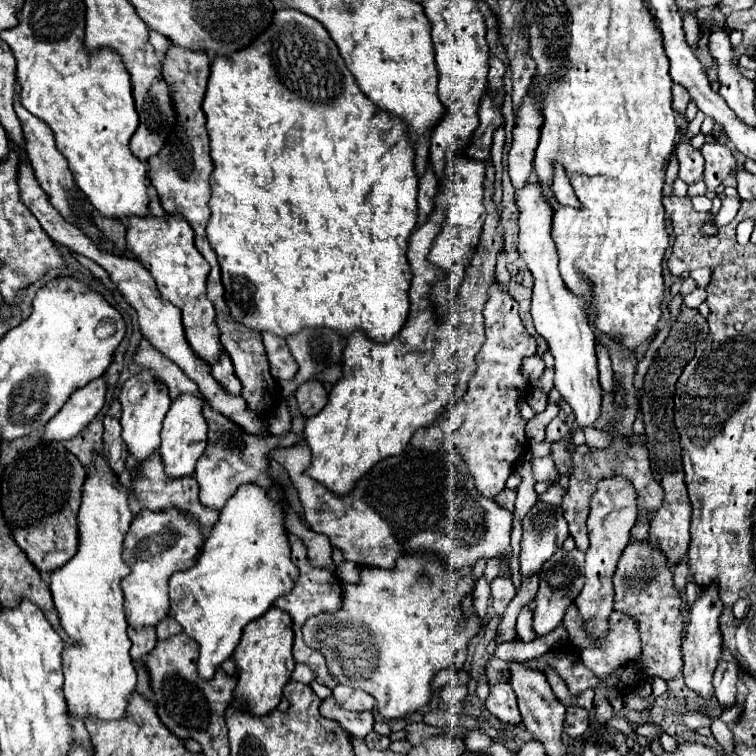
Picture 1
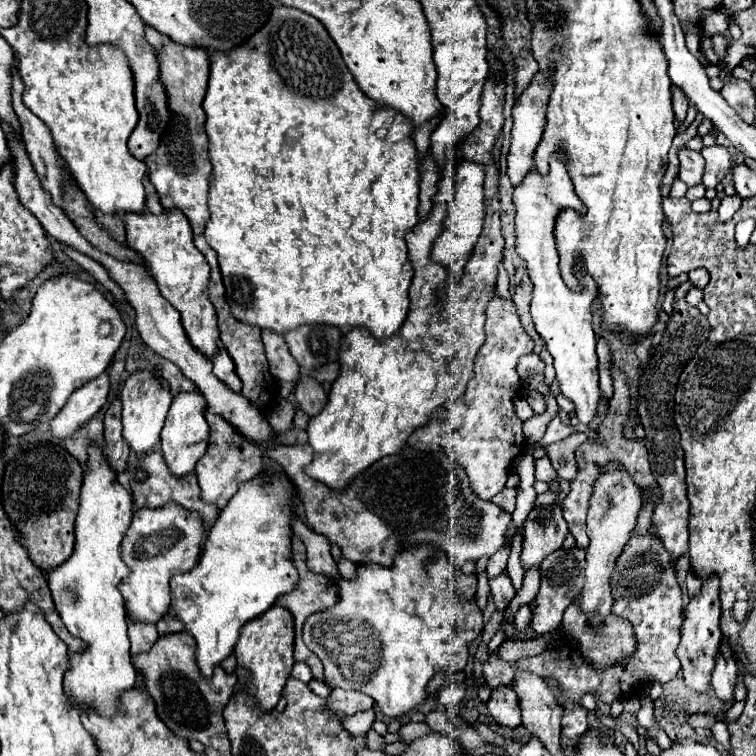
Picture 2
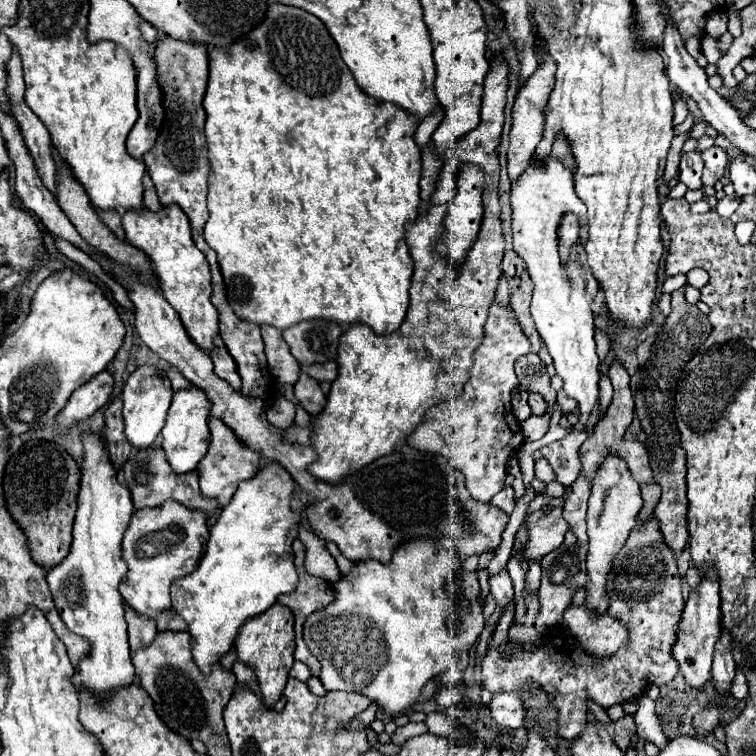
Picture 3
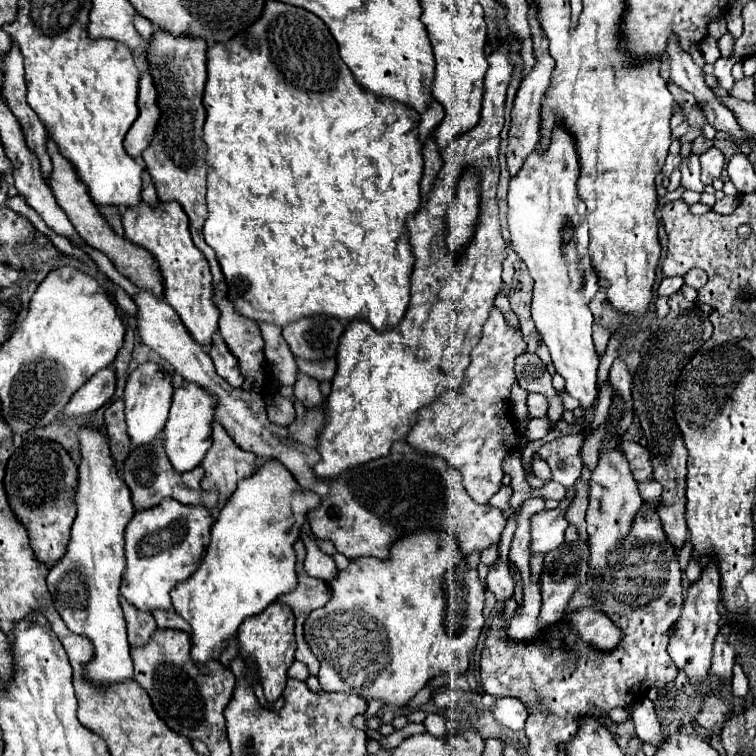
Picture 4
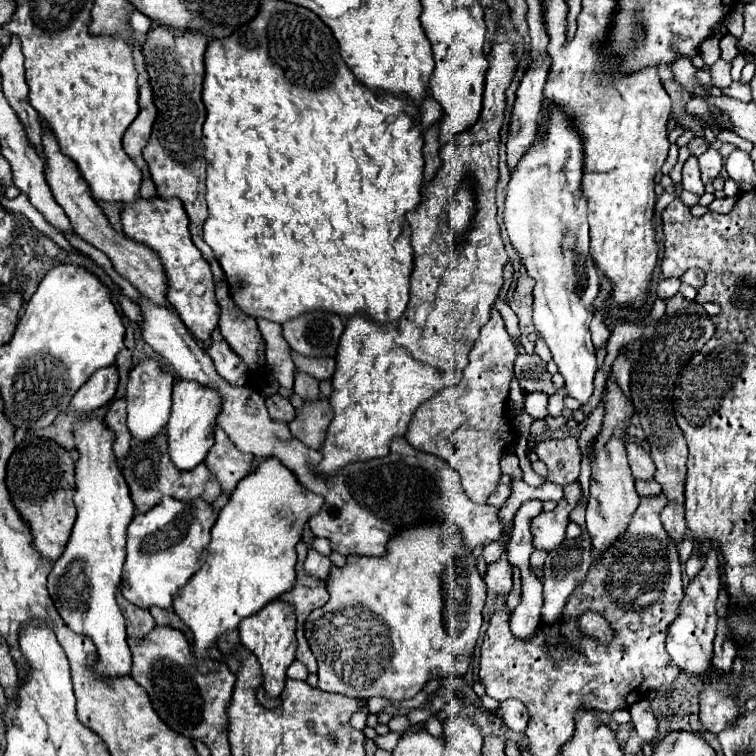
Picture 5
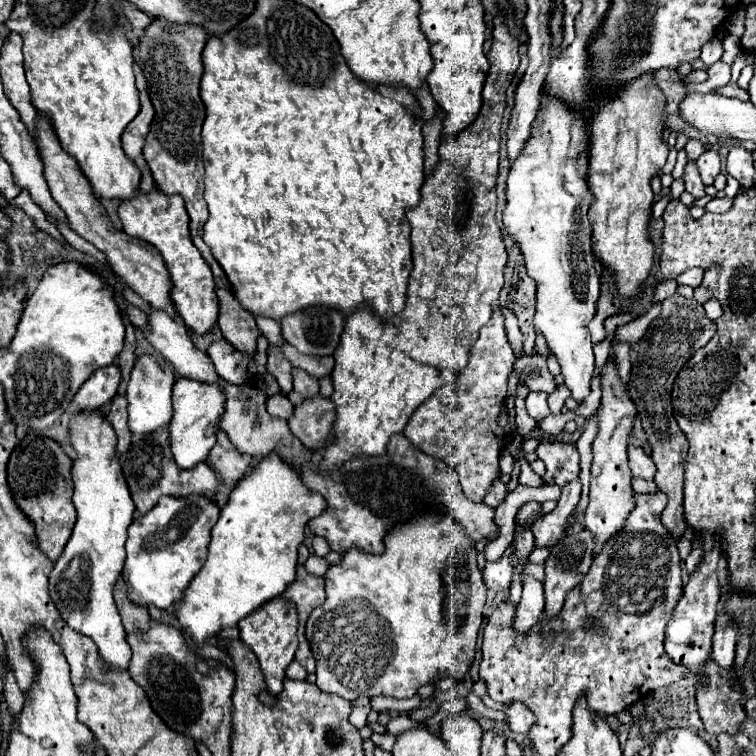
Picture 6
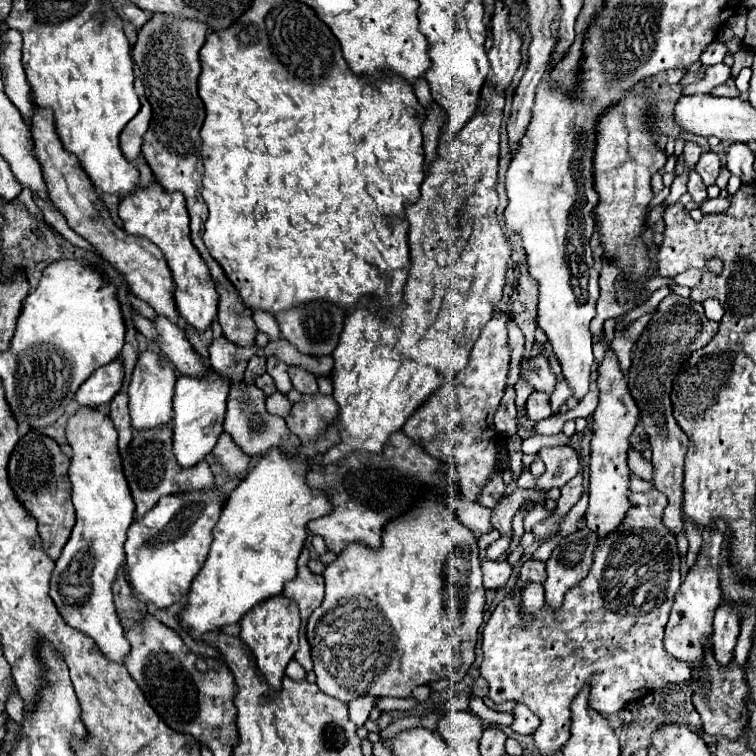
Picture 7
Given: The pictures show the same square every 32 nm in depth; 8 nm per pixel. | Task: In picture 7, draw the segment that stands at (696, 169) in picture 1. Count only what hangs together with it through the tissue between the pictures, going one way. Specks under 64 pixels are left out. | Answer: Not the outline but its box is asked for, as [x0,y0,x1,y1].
[688,168,708,204]

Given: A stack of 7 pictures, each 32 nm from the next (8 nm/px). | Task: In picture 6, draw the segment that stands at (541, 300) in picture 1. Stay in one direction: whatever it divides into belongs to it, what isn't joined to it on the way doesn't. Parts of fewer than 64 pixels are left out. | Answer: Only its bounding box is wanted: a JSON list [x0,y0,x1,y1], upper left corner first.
[504,96,600,402]

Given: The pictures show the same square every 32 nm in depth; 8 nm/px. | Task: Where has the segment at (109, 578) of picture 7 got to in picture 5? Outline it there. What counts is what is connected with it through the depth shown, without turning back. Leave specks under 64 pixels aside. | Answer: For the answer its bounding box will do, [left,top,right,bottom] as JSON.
[48,418,134,678]

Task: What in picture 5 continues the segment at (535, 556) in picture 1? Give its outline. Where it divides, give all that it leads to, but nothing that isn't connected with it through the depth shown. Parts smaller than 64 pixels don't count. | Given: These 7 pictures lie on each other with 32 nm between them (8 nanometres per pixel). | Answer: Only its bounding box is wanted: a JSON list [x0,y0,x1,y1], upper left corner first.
[532,482,580,552]

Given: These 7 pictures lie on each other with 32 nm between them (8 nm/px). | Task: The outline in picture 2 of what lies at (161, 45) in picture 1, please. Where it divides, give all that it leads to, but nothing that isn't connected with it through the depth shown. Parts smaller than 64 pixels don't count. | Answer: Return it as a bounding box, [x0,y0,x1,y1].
[146,26,166,52]

